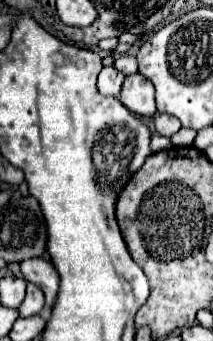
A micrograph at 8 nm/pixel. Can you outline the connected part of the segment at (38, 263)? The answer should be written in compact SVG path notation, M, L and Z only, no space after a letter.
M36 256L36 258L28 258L24 262L20 262L20 270L22 270L22 276L24 280L36 284L38 288L42 288L42 292L46 294L46 316L50 314L50 308L56 300L56 292L58 292L58 272L56 268L52 266L52 262L42 256Z

